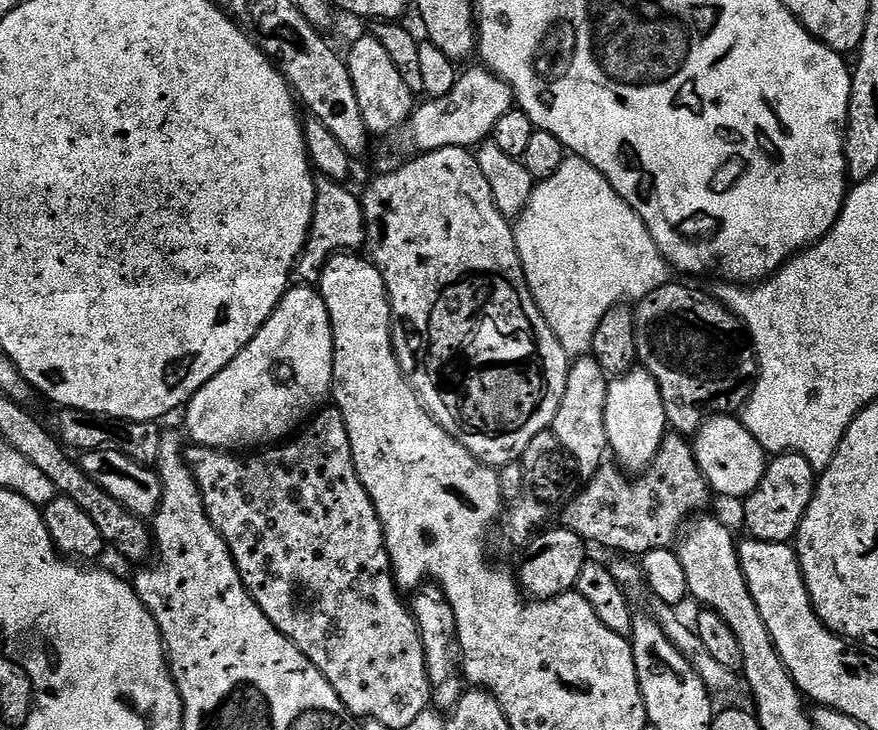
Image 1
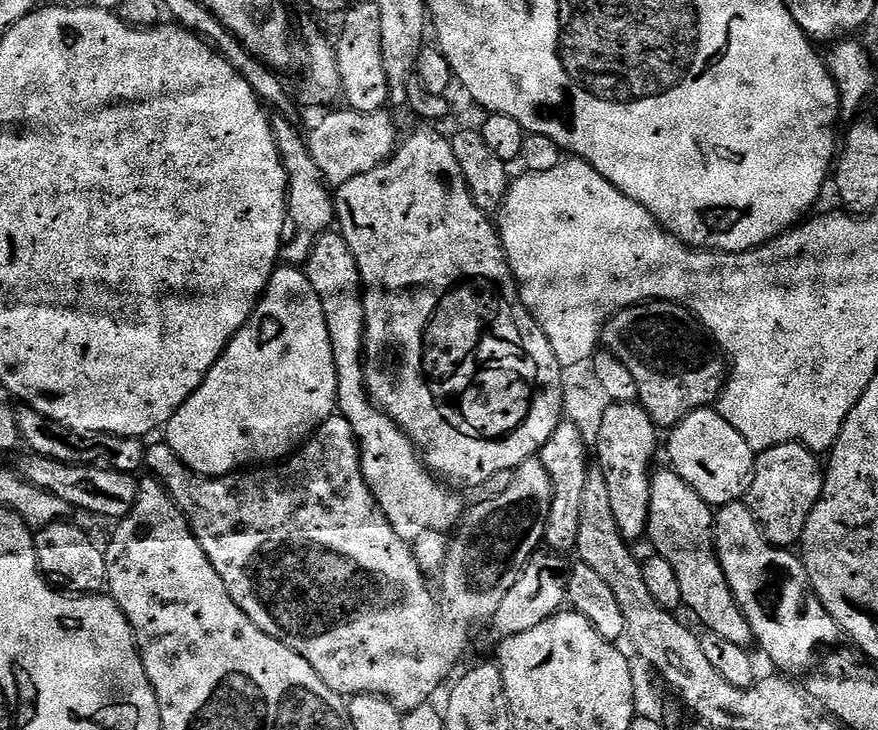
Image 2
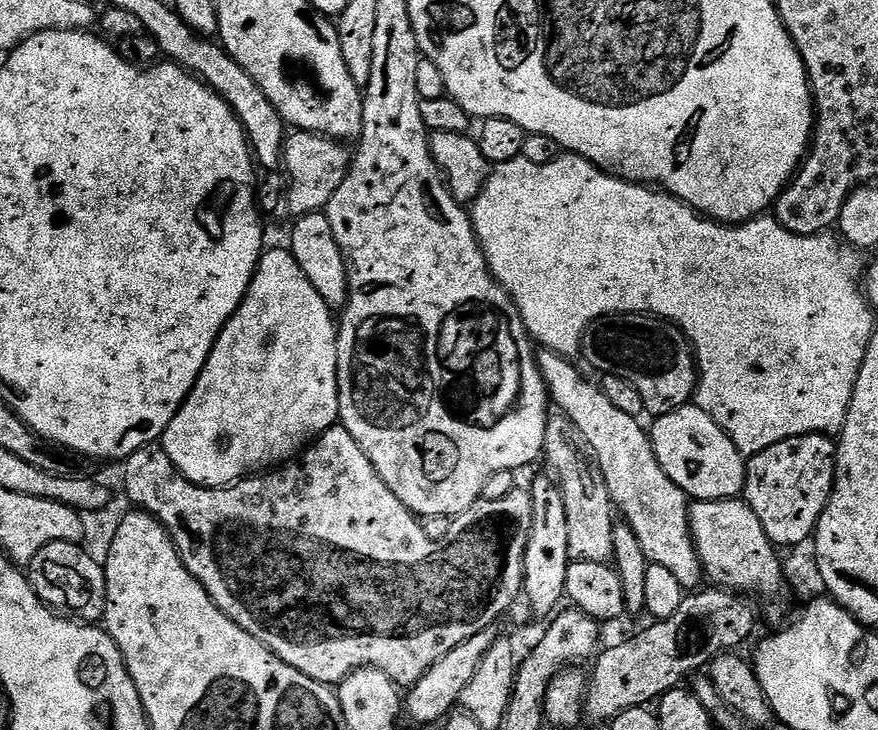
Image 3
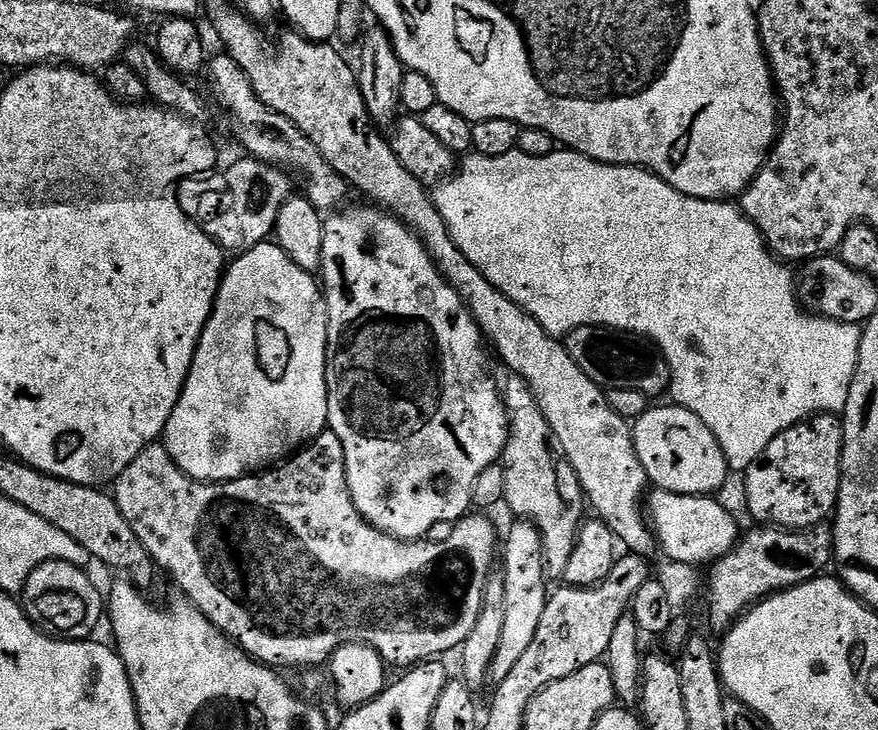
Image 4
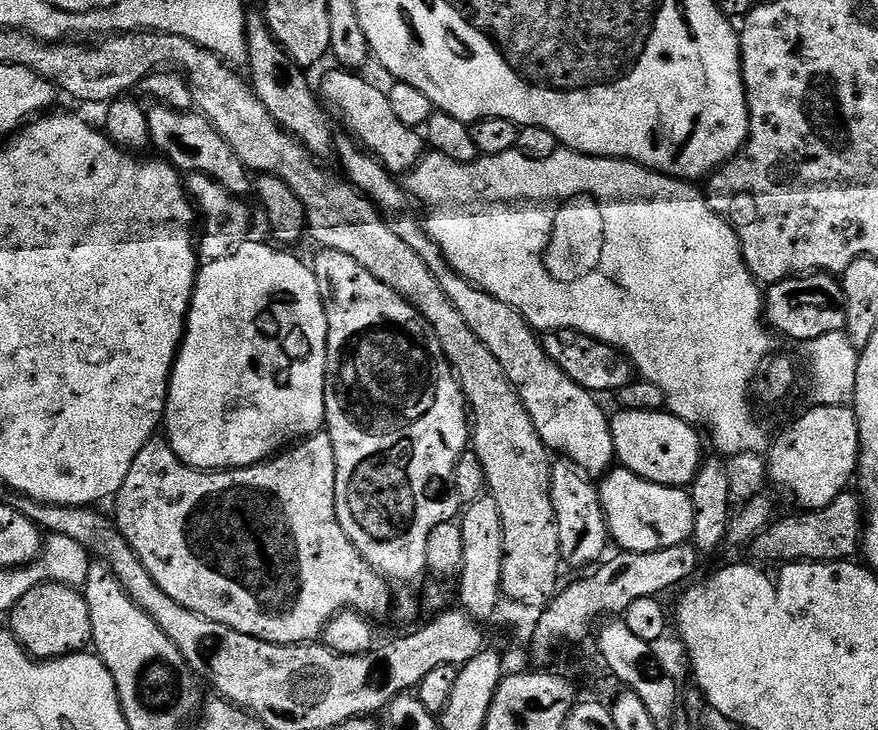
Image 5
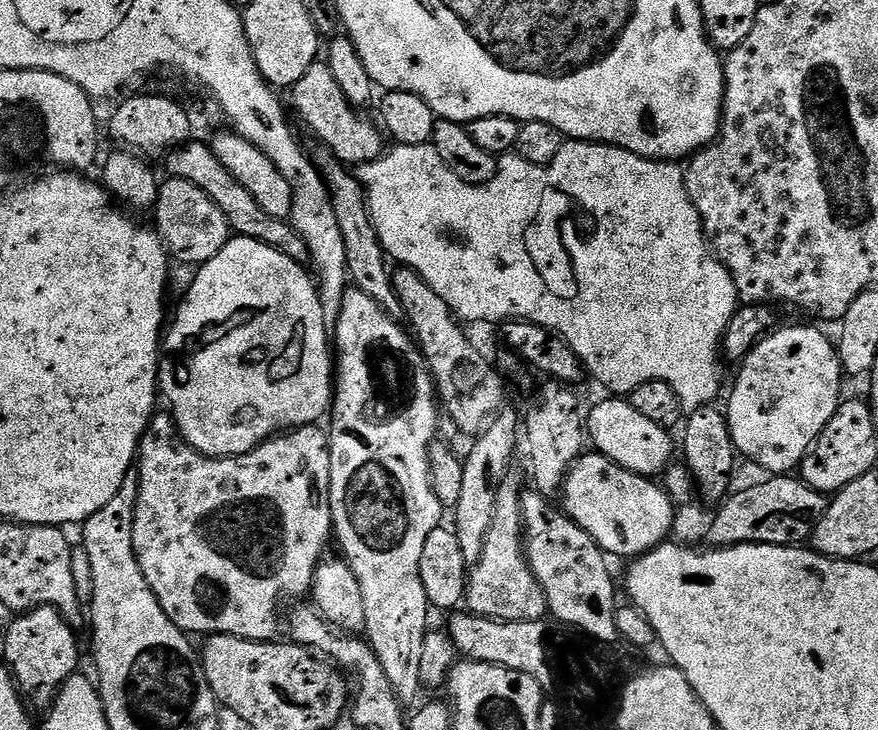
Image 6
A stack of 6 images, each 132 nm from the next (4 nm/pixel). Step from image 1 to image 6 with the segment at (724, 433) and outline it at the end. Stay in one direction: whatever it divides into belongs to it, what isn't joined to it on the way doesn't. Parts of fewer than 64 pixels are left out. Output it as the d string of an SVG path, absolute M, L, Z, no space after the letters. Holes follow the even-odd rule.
M608 398L612 400L604 400L601 404L596 404L592 408L592 413L586 416L586 432L590 437L592 444L597 453L606 458L610 458L618 466L622 466L627 472L637 472L639 476L647 476L656 478L661 475L673 463L672 457L672 436L665 425L658 422L650 422L650 418L642 418L642 414L638 414L638 410L634 410L634 406L629 404L624 398Z

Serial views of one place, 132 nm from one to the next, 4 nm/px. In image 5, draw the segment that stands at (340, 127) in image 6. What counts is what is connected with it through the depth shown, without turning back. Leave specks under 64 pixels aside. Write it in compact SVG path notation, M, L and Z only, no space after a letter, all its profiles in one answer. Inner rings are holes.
M336 71L340 72L325 74L320 88L318 84L319 95L326 101L327 107L344 119L345 126L352 131L349 132L351 139L355 140L363 151L372 153L386 171L397 178L411 172L426 154L425 137L394 115L390 98L383 87L380 89L378 85L363 80L360 74L353 71Z

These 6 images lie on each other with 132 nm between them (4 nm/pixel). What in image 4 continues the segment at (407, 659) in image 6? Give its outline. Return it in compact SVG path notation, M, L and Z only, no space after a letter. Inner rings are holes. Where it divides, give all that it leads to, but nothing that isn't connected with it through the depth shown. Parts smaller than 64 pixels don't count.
M345 207L343 210L333 211L324 222L319 275L322 277L324 301L328 307L328 428L338 434L342 442L342 450L346 454L344 473L350 498L354 498L354 506L358 506L358 514L362 514L365 522L394 538L420 542L427 537L430 526L437 525L438 522L453 523L469 515L473 507L472 490L474 482L478 482L478 474L482 474L486 466L497 463L504 455L504 447L508 444L508 411L504 408L501 385L488 369L489 349L486 347L484 333L476 325L476 319L470 314L459 292L452 289L440 275L440 267L432 261L432 256L424 249L424 243L412 229L404 225L403 220L375 207L367 207Z

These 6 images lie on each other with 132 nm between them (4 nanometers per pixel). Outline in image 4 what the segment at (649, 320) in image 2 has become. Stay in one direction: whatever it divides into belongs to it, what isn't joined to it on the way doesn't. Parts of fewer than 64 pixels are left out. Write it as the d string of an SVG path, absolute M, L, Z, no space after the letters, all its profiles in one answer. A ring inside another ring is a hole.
M581 326L568 333L566 347L570 358L578 362L578 370L590 378L598 387L629 388L639 390L643 396L655 398L672 387L672 375L666 358L655 344L647 339L611 328L591 328Z

